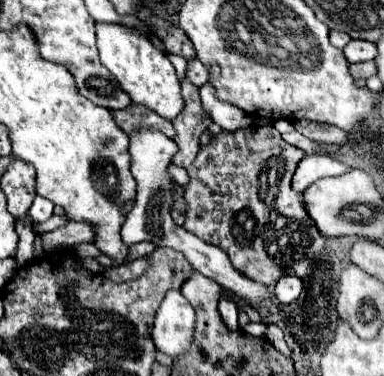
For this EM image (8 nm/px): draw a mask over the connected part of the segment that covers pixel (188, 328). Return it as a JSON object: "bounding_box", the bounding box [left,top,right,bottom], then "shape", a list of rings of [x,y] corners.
{"bounding_box":[151,291,195,359],"shape":[[[169,291],[157,311],[151,337],[155,347],[173,359],[185,353],[193,341],[195,311],[181,291]]]}

